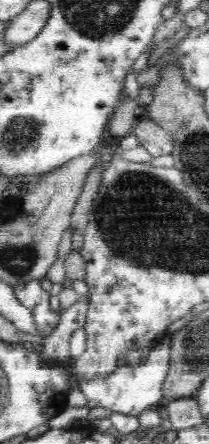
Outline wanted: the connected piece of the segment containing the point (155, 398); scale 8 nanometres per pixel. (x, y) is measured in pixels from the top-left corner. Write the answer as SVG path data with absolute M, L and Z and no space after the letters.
M164 336L149 352L144 353L144 359L133 368L120 366L111 378L105 380L90 380L79 382L79 390L84 393L92 409L108 409L117 414L136 416L140 411L148 408L161 408L164 381L170 369L170 336Z

